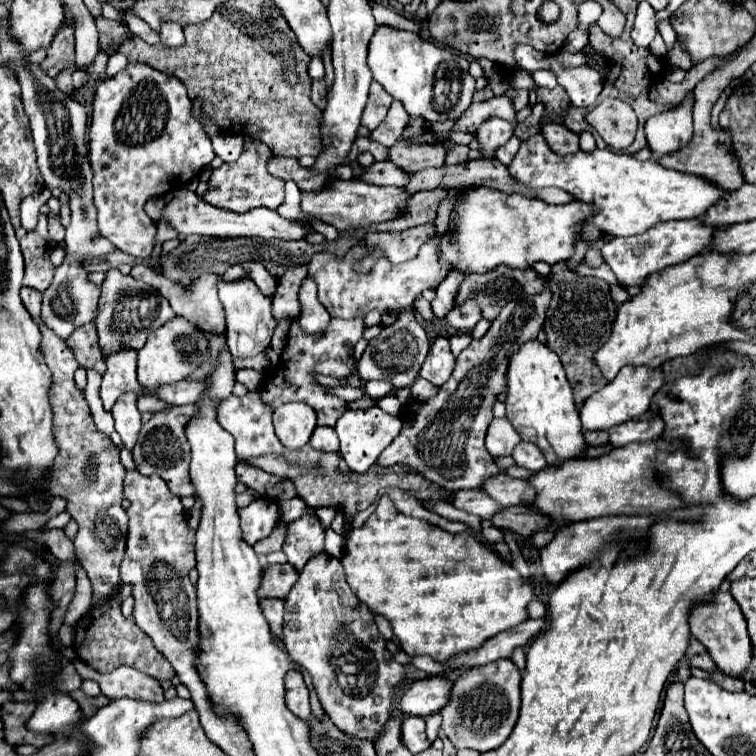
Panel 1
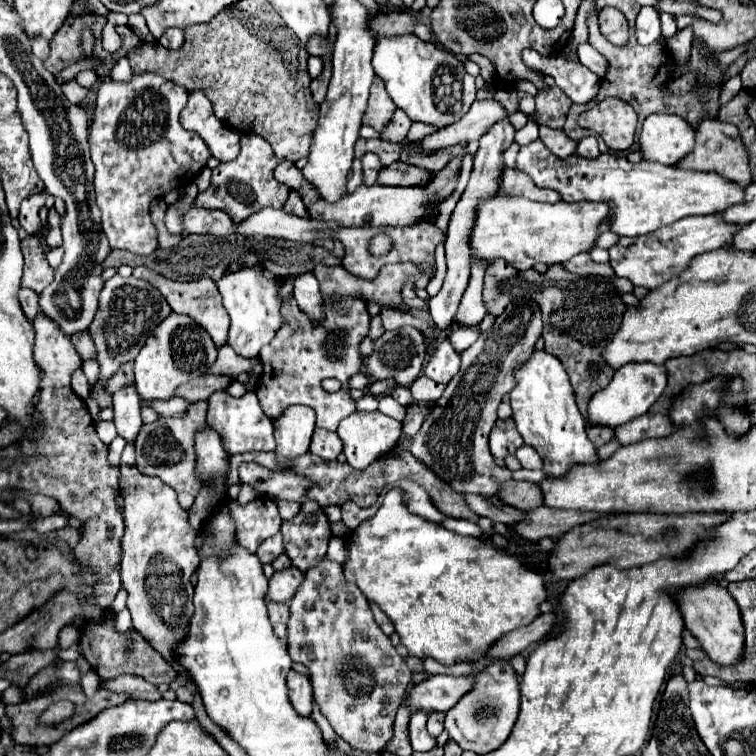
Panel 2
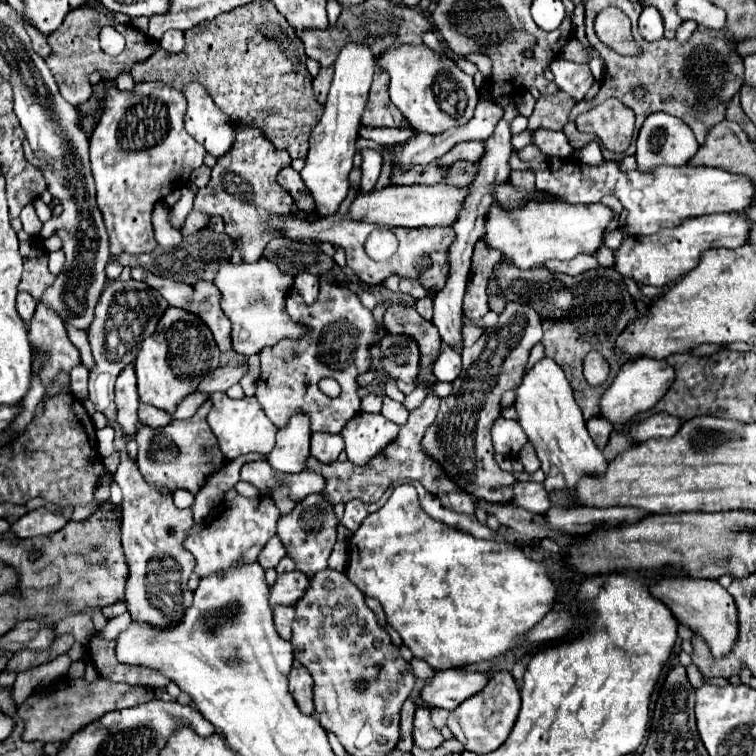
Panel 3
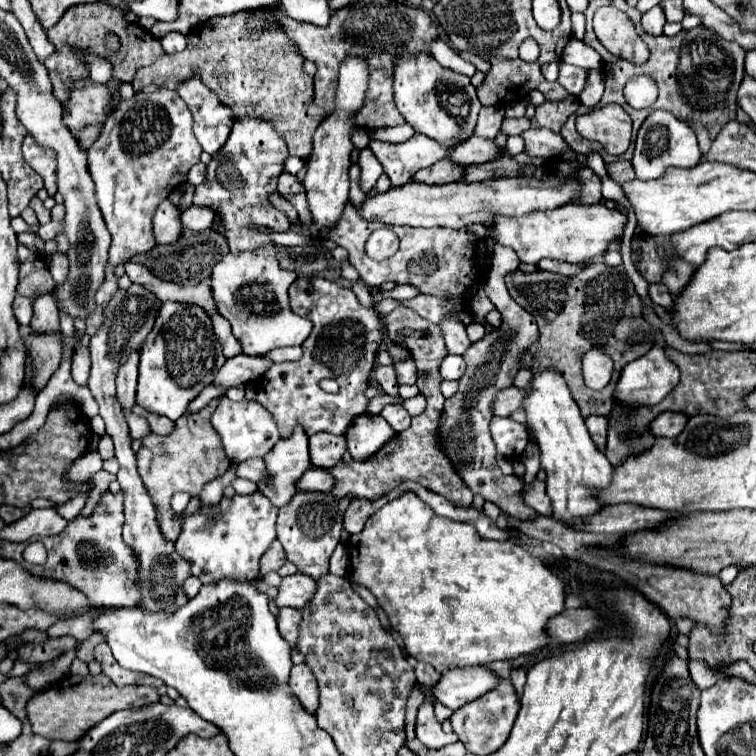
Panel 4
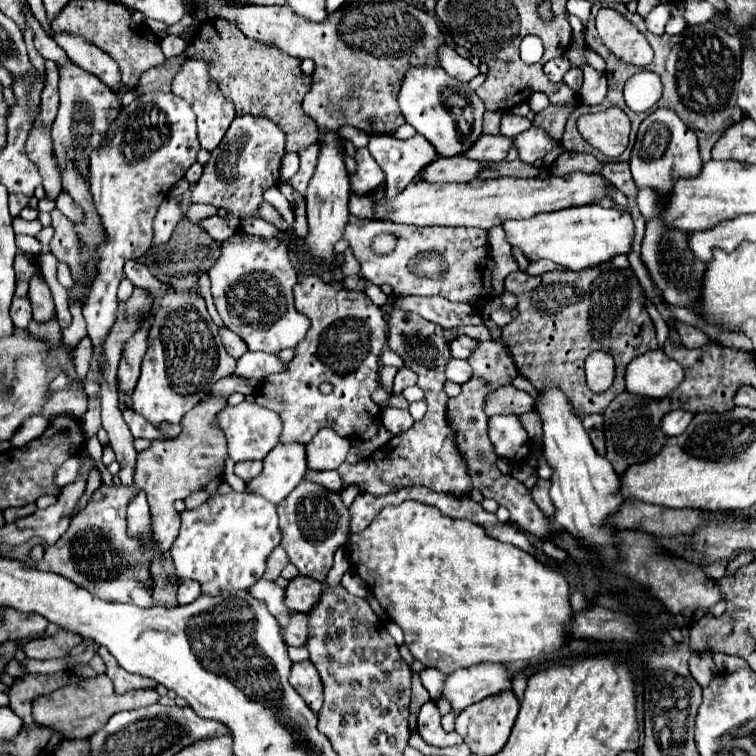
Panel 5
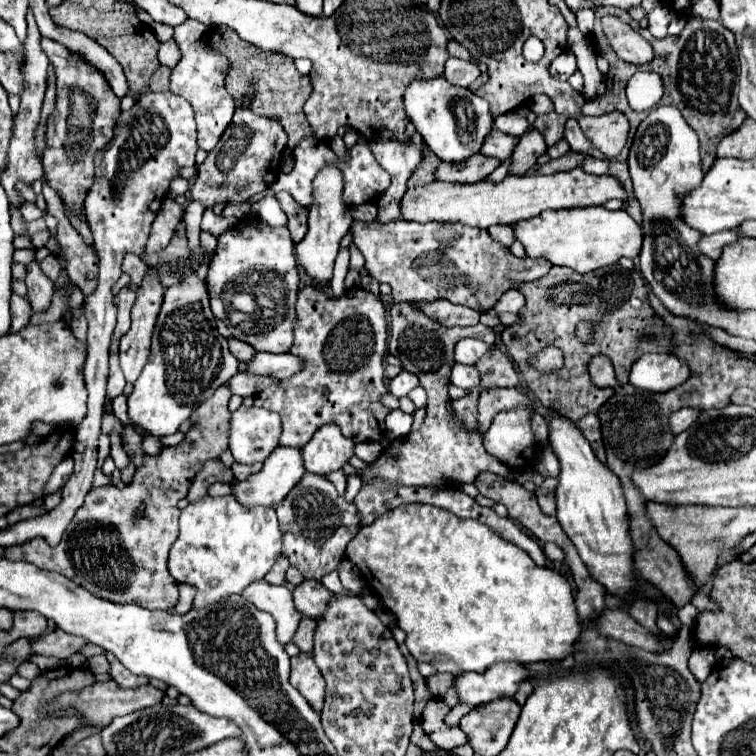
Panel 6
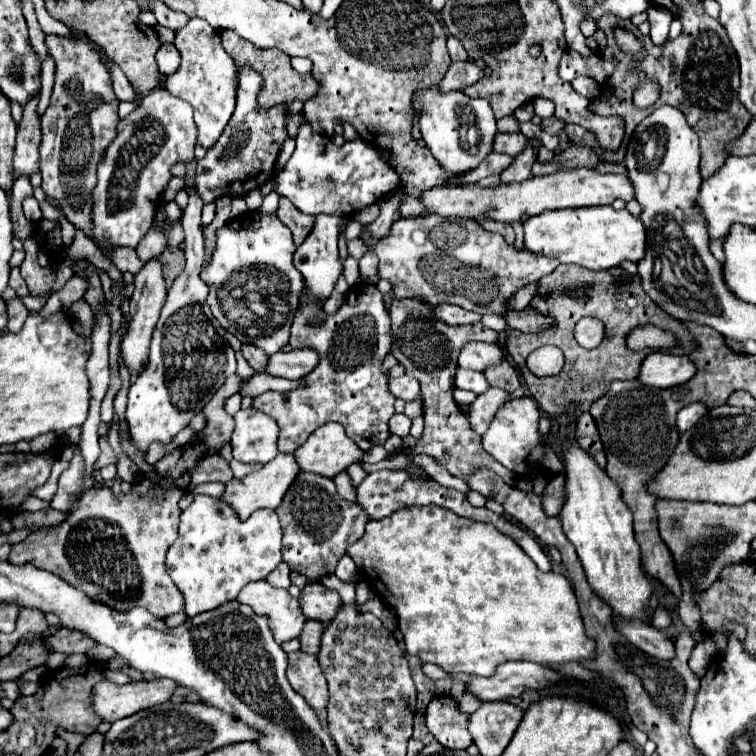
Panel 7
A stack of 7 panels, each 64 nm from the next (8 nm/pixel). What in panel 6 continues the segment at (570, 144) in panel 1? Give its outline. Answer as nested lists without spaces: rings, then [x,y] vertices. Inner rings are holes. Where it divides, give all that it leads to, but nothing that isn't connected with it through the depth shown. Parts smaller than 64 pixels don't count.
[[[538,130],[526,132],[524,136],[520,136],[520,144],[516,146],[514,154],[512,154],[512,162],[508,168],[508,174],[516,174],[516,176],[524,176],[538,160],[540,154],[544,154],[548,150],[544,136]]]

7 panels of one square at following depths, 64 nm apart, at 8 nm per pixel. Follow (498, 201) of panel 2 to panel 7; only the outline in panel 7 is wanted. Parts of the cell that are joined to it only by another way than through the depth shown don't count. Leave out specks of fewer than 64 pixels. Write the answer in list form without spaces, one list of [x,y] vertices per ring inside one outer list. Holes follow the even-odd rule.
[[[590,206],[578,210],[554,210],[532,216],[524,224],[524,244],[534,254],[558,258],[562,264],[578,264],[590,270],[608,270],[624,260],[642,260],[646,252],[646,230],[640,218],[612,206]]]

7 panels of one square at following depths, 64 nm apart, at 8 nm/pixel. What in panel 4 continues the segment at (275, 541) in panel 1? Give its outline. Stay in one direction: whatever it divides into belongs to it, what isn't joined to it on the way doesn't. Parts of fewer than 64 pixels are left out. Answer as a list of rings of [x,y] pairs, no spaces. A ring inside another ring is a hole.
[[[276,540],[274,544],[272,544],[272,548],[268,548],[266,550],[266,556],[262,556],[262,576],[266,576],[268,572],[278,572],[282,566],[284,566],[284,562],[286,562],[286,554],[284,554],[284,548],[282,548],[282,544]]]

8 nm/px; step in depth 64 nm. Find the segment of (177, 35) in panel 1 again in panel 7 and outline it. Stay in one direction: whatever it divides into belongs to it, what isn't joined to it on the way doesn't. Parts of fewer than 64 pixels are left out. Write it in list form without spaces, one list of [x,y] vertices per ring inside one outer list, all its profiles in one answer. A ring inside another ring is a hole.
[[[162,44],[158,54],[156,54],[158,70],[162,76],[170,76],[180,68],[180,52],[176,50],[174,44]]]

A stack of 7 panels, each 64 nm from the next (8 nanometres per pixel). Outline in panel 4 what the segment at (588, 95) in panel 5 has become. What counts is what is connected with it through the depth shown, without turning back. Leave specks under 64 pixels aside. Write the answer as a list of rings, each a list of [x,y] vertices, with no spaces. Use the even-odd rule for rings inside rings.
[[[589,69],[588,80],[586,80],[586,88],[584,88],[584,90],[582,90],[582,94],[578,96],[578,98],[580,98],[580,102],[582,102],[584,106],[594,108],[594,106],[600,102],[602,94],[604,94],[604,83],[604,76],[602,76],[602,72],[600,70]]]

